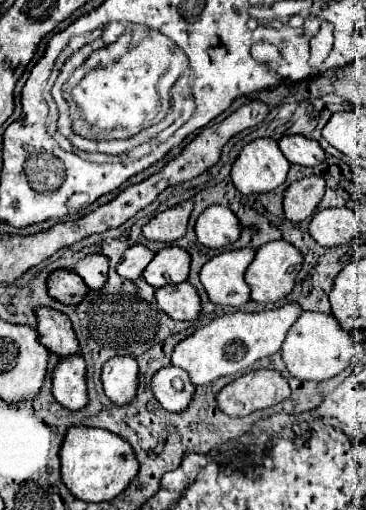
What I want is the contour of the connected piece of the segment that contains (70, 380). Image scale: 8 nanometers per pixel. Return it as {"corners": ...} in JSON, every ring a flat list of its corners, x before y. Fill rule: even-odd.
{"corners":[[79,354,63,356,51,378,51,392,59,404,69,410,79,410,87,404,85,360]]}

